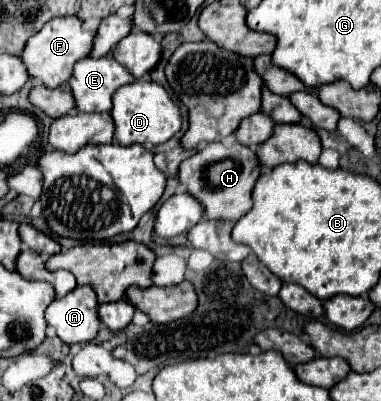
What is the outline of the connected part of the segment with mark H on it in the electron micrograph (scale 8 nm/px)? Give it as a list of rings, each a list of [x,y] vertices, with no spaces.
[[[207,144],[197,150],[179,166],[179,184],[181,188],[199,200],[205,208],[205,220],[229,220],[237,222],[251,210],[251,190],[261,174],[261,166],[251,148],[241,144]]]

